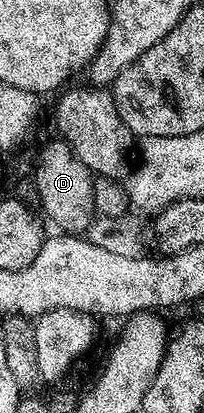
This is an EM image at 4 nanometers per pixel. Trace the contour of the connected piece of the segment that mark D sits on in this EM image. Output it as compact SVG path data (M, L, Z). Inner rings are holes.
M65 141L50 143L42 151L38 159L38 168L32 172L32 178L38 192L40 193L41 210L46 210L45 218L55 223L57 230L62 233L86 233L91 223L96 218L94 209L94 188L95 174L70 152L70 146Z

